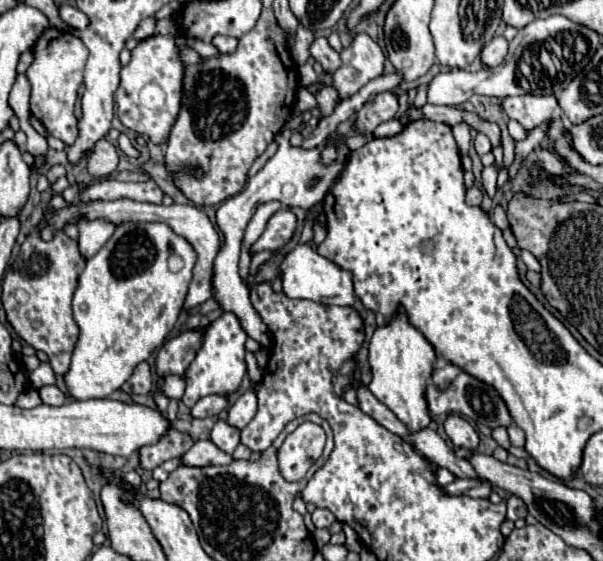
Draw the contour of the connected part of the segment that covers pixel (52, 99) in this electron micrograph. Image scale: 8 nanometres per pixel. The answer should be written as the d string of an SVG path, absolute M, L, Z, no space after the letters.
M48 27L34 47L34 63L28 67L26 75L32 85L30 111L38 117L48 133L66 145L74 145L78 139L78 121L74 117L74 103L78 97L78 87L82 83L84 65L88 59L88 47L72 33Z

